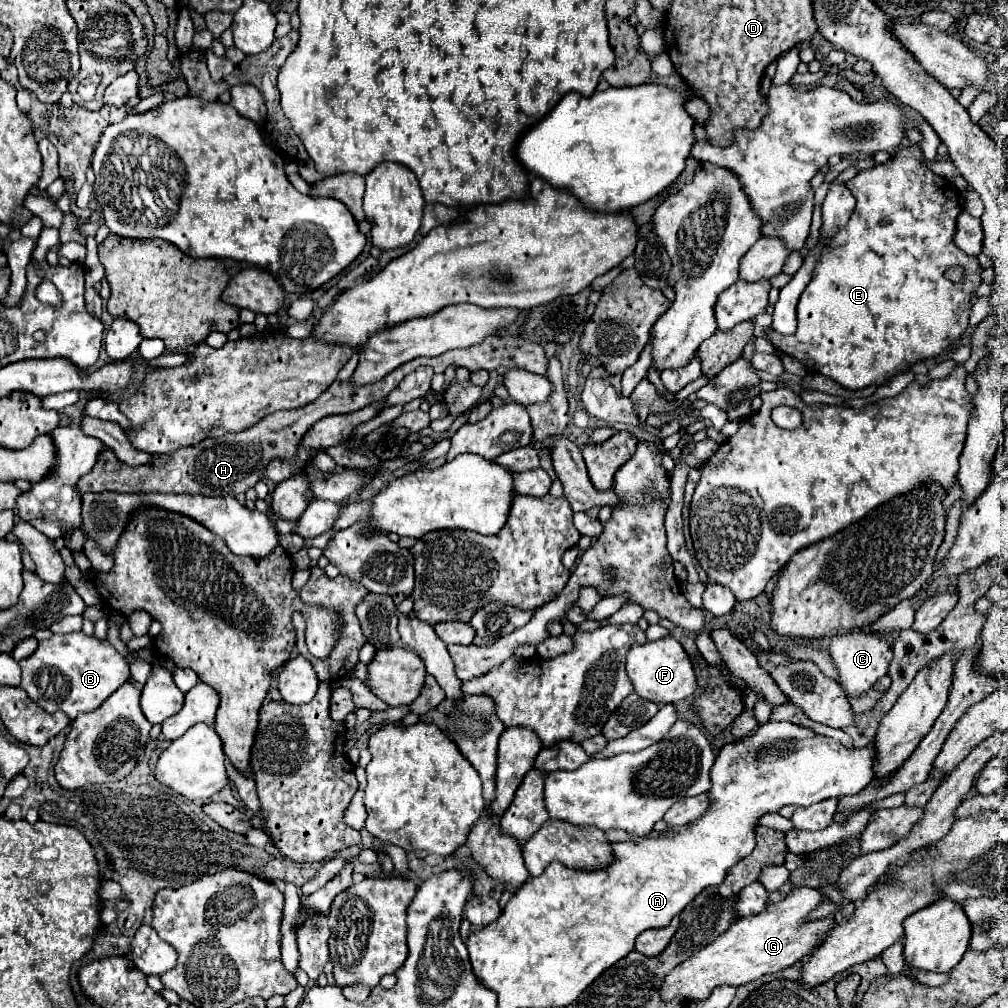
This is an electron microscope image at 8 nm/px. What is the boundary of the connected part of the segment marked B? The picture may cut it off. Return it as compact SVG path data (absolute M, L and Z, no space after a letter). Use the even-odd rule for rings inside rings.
M72 632L72 634L54 634L48 640L42 640L38 644L38 650L30 656L20 660L22 668L22 684L20 688L40 704L46 712L62 710L66 716L76 718L80 712L92 712L96 710L112 692L116 692L124 682L130 680L128 662L122 654L116 652L116 648L110 642L98 640L96 636L86 636L84 632Z

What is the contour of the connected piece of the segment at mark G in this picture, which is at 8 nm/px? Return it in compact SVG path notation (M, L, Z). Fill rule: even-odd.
M810 886L794 888L784 900L778 904L770 904L764 912L736 920L724 934L720 934L714 942L706 944L700 952L690 956L686 962L678 964L666 978L660 988L664 1002L674 998L684 1000L706 1000L714 988L718 986L742 986L754 982L762 976L780 972L792 964L798 964L804 956L808 956L818 944L820 936L832 926L834 918L806 922L804 916L814 910L822 902L820 892Z

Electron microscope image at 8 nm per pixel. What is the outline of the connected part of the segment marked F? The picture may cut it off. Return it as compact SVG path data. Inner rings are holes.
M672 636L646 644L632 644L626 660L626 672L634 686L634 692L644 696L644 700L652 700L656 704L674 704L696 692L692 662L680 642L676 642Z

